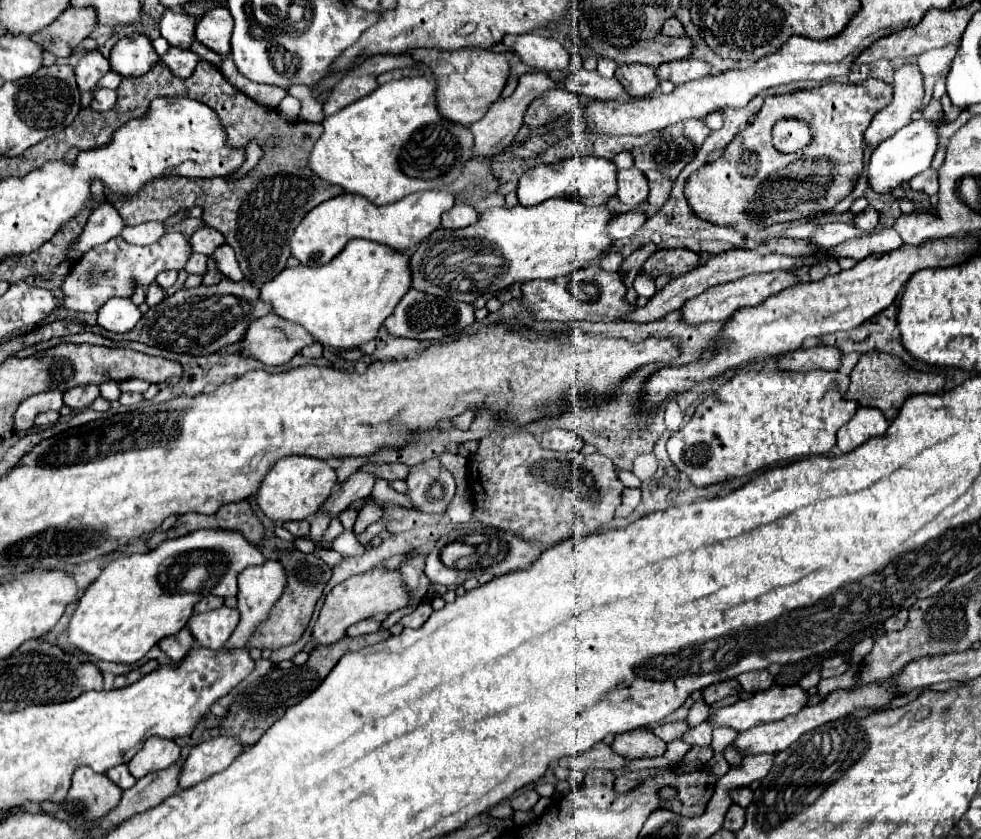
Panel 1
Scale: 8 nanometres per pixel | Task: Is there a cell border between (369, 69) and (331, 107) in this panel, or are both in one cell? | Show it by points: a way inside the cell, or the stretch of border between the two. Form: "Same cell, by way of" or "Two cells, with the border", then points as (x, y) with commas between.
Same cell, by way of (331, 101)

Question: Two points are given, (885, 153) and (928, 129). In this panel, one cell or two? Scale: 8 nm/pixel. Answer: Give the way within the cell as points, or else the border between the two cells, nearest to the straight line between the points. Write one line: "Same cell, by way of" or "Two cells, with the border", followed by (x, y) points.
Same cell, by way of (904, 151)

